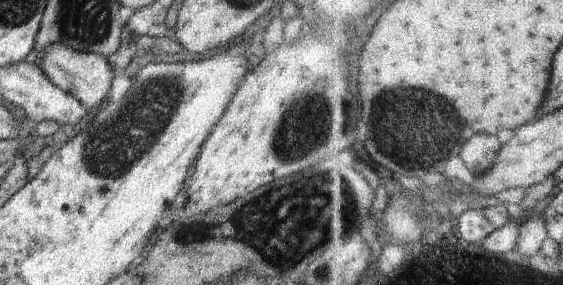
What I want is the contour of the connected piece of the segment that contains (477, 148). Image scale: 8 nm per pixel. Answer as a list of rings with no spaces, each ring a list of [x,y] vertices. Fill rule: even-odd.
[[[477,134],[477,138],[471,138],[465,144],[461,157],[464,159],[466,166],[479,178],[495,166],[501,150],[503,150],[503,144],[497,136]]]

